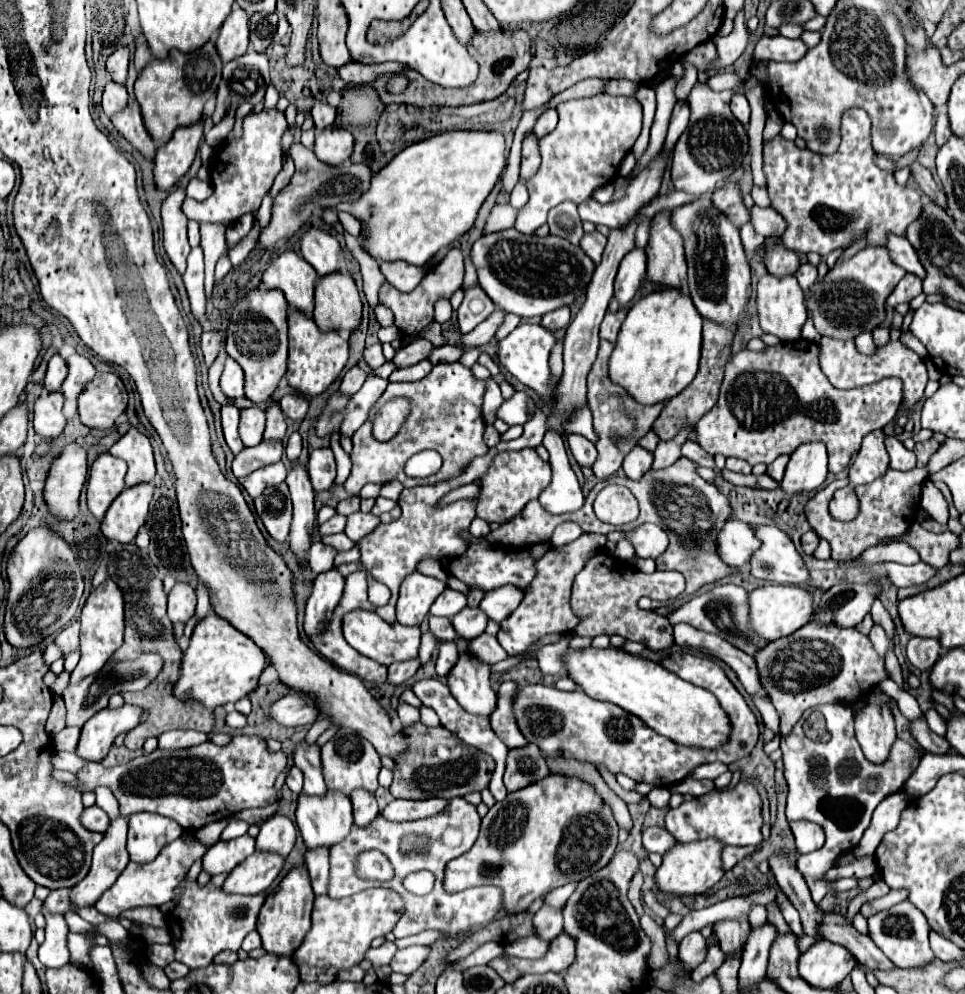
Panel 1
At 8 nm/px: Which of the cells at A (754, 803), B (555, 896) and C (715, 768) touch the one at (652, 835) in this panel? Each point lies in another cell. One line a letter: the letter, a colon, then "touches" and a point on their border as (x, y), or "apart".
A: touches (671, 834)
B: apart
C: apart

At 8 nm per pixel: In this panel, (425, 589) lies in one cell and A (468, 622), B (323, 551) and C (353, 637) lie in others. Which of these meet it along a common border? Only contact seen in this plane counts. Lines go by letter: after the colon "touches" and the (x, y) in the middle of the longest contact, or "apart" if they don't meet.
A: apart
B: apart
C: touches (407, 625)

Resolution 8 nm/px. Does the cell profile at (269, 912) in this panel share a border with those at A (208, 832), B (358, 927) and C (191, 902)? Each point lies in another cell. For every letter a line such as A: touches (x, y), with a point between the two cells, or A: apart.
A: apart
B: touches (309, 928)
C: touches (259, 912)

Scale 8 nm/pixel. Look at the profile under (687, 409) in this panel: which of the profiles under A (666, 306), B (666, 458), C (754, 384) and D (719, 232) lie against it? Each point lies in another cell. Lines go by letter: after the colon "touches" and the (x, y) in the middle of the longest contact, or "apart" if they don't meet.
A: touches (697, 368)
B: touches (677, 434)
C: touches (715, 402)
D: touches (719, 324)

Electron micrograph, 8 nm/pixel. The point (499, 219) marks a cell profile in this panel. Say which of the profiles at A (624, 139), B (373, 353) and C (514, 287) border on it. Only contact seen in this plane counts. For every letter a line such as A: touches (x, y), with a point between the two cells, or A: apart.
A: touches (515, 218)
B: apart
C: touches (499, 230)

